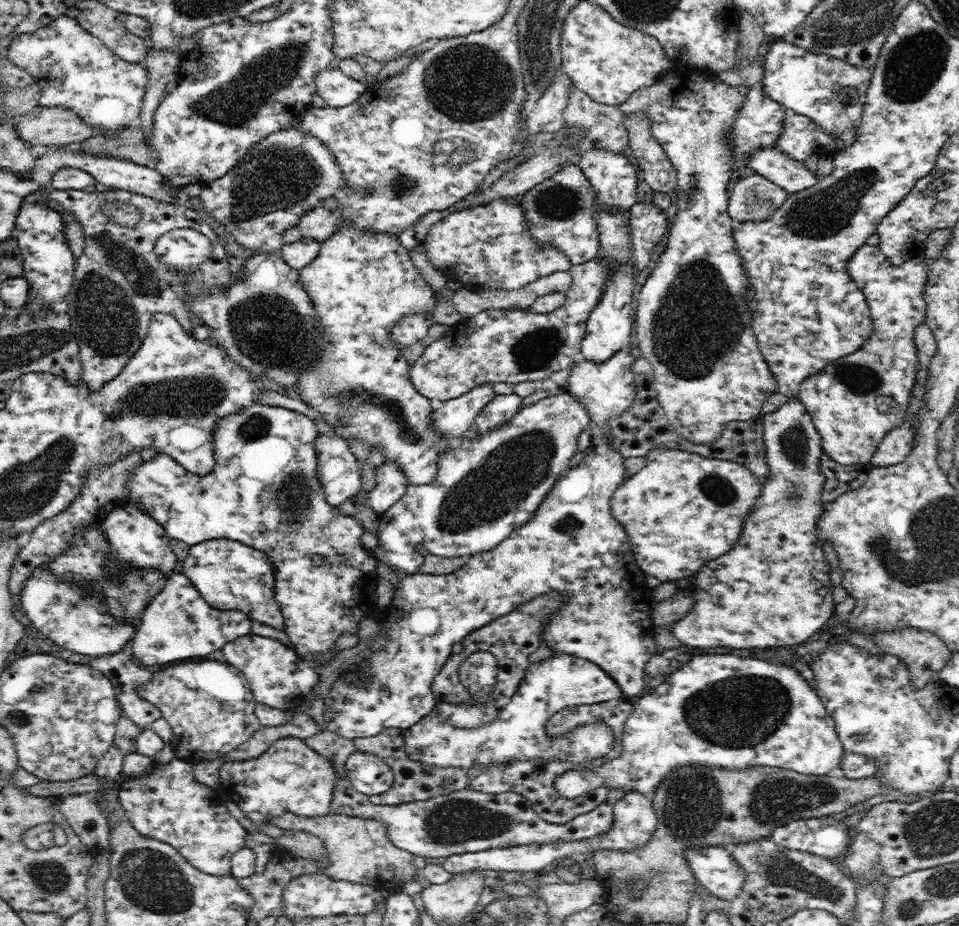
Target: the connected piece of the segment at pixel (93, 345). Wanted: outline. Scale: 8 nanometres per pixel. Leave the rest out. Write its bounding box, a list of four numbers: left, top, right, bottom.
[45,168,231,392]

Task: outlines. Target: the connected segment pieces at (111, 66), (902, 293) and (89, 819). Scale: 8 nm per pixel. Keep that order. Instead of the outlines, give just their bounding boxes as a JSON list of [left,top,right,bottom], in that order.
[[7,14,147,136],[796,244,927,465],[59,794,109,850]]

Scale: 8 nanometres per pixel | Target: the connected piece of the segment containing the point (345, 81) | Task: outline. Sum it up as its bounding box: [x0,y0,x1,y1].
[315,65,367,107]

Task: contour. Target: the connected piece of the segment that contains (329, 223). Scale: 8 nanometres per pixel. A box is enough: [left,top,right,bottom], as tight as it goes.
[297,205,338,244]

